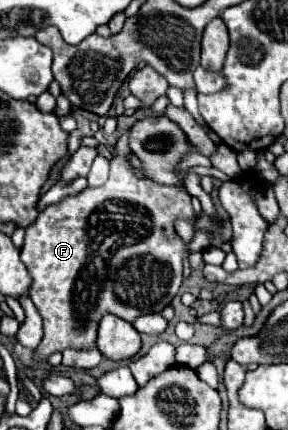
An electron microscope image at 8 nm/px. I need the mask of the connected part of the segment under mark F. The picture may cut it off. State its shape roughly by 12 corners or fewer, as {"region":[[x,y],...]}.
{"region":[[139,180],[49,204],[21,262],[45,360],[183,284],[185,188]]}

